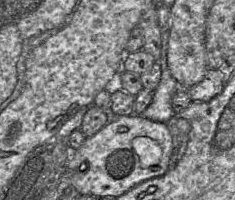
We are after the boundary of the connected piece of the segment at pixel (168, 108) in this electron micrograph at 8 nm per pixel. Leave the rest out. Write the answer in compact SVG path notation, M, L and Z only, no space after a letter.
M164 31L161 35L161 56L158 63L161 66L162 74L160 82L153 92L153 99L146 110L141 114L143 117L156 122L166 123L171 119L175 111L172 106L172 98L174 94L181 88L177 81L173 78L168 64L167 51L169 44L170 31Z

